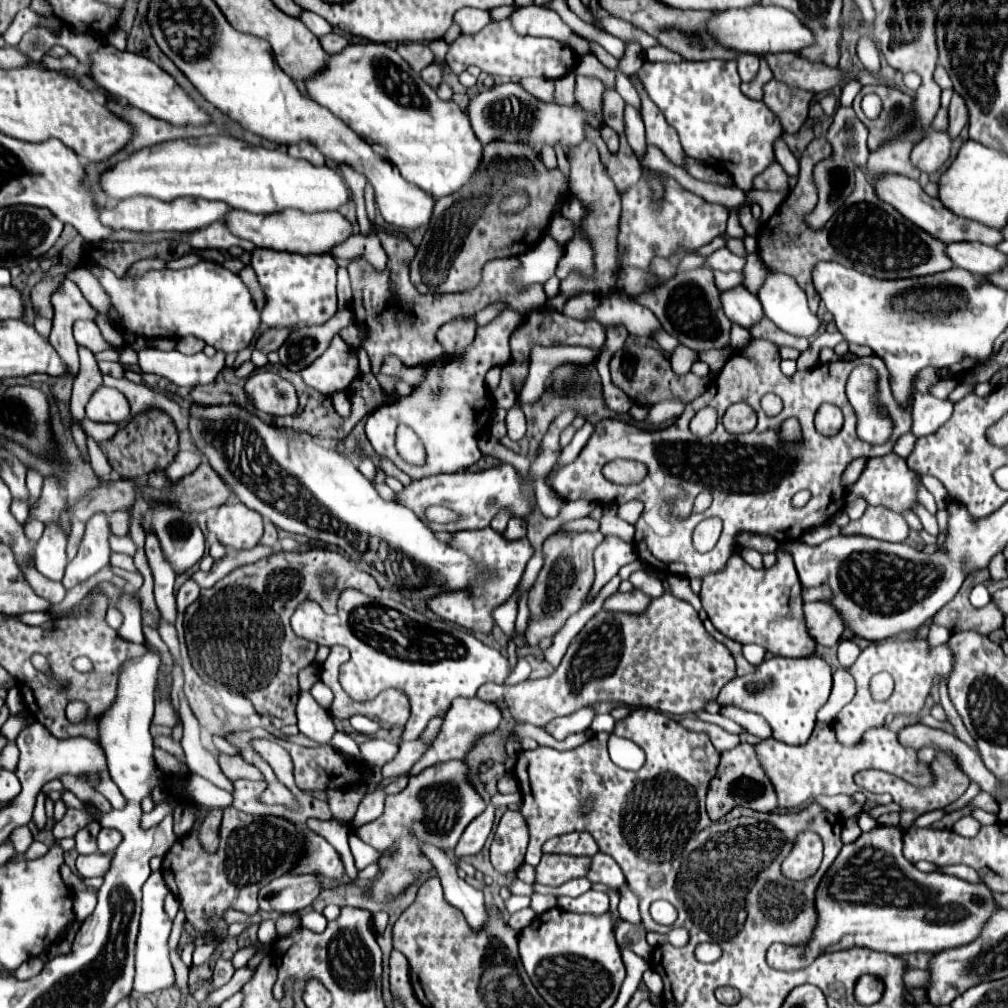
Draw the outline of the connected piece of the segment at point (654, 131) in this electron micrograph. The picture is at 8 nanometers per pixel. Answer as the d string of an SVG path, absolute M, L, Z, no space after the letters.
M629 75L629 79L631 79L631 83L635 85L635 89L637 89L639 97L641 97L641 117L643 117L643 123L645 123L647 145L659 147L659 149L665 153L665 157L667 157L673 165L685 169L685 159L687 159L687 155L683 153L683 147L681 147L679 137L677 137L677 131L675 131L671 125L667 125L663 113L661 113L661 111L657 109L657 105L647 97L647 93L645 93L645 89L643 89L643 85L641 85L641 81L639 81L639 77L637 77L637 75Z

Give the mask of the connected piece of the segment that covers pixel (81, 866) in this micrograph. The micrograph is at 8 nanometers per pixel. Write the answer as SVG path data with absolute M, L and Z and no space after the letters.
M93 853L93 855L79 855L77 857L77 871L81 877L103 877L103 873L109 869L111 857Z

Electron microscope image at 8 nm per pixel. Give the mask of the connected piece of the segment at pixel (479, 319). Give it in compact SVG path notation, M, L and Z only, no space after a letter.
M495 305L495 307L487 307L487 309L479 311L479 313L473 317L473 319L475 319L475 325L477 325L477 327L487 325L493 317L497 317L497 315L499 315L499 311L501 311L501 309L497 309L497 305Z

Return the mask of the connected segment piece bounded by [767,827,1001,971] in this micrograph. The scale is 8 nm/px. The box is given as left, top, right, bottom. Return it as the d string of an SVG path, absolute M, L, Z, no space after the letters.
M875 827L869 833L863 833L855 843L843 845L839 857L825 873L817 891L817 915L819 925L813 931L811 943L807 947L787 947L775 943L769 947L769 965L775 969L799 969L809 965L823 951L839 951L849 947L867 947L873 951L883 951L891 955L907 953L939 953L945 949L955 949L969 945L979 937L991 913L999 911L991 889L983 883L969 883L959 877L941 875L941 873L921 873L903 857L903 833L895 827Z

